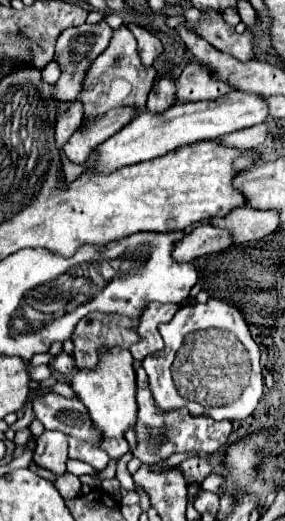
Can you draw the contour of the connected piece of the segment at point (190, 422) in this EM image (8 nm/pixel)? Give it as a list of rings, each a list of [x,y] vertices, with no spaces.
[[[136,369],[136,401],[138,401],[138,419],[134,425],[136,431],[136,447],[130,449],[136,459],[146,465],[154,465],[156,461],[164,461],[174,453],[214,453],[222,445],[226,445],[228,435],[232,433],[232,421],[214,421],[208,415],[190,415],[188,409],[172,409],[164,411],[154,403],[154,397],[148,389],[146,371]]]

